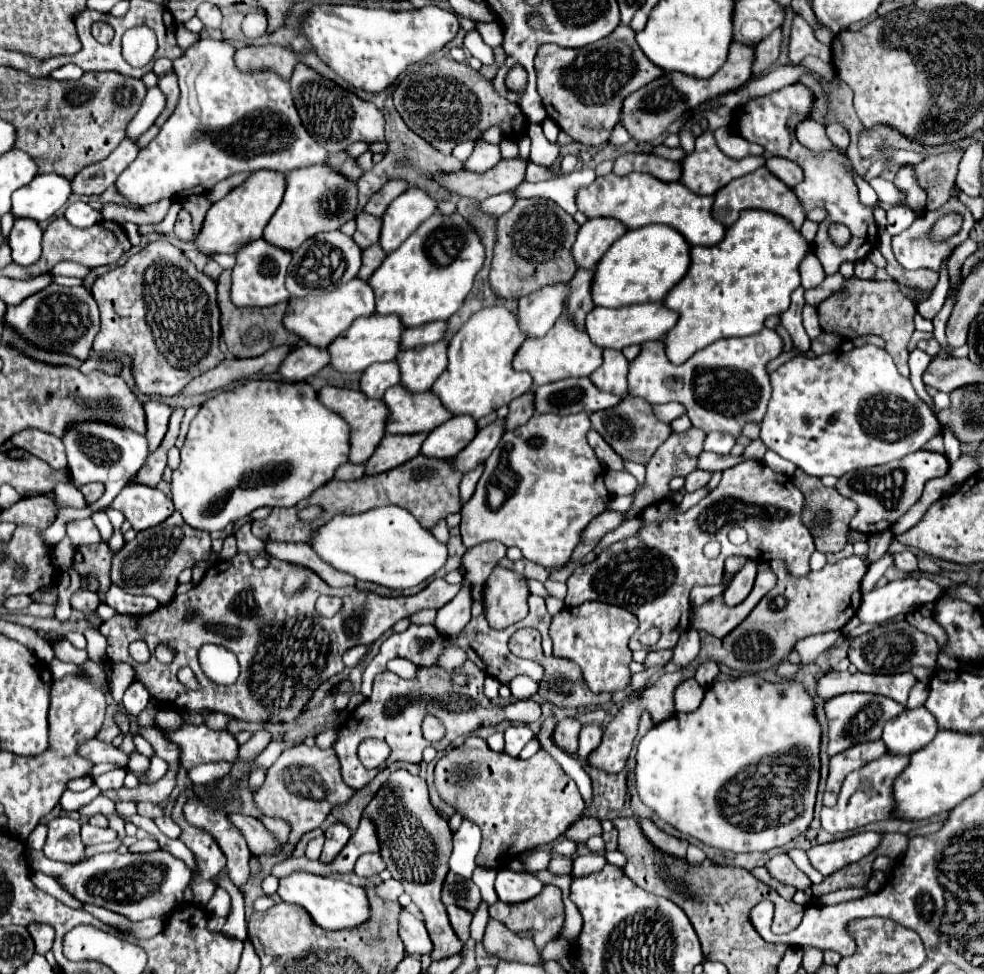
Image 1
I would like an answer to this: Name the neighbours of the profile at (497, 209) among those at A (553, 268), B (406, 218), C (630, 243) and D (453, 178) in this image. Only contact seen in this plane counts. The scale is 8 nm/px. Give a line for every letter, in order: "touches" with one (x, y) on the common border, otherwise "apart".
A: touches (507, 210)
B: apart
C: apart
D: touches (496, 194)

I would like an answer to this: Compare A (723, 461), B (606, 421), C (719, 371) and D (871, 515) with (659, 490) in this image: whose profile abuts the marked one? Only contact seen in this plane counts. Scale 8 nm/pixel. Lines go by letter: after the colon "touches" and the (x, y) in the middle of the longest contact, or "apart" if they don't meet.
A: touches (695, 459)
B: touches (656, 450)
C: touches (699, 428)
D: apart

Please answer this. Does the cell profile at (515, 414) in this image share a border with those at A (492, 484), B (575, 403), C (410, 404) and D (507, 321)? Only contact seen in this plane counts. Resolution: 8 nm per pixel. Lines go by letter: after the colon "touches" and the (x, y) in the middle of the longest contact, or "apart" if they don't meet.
A: touches (521, 424)
B: touches (533, 401)
C: apart
D: touches (519, 396)

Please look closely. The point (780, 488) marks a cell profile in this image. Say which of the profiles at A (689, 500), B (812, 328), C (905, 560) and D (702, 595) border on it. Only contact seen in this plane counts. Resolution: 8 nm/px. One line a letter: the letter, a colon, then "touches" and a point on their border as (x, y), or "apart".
A: touches (691, 506)
B: apart
C: apart
D: touches (700, 585)

